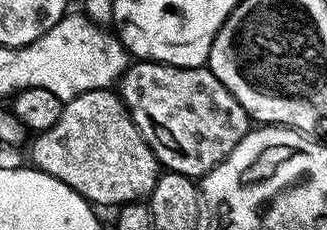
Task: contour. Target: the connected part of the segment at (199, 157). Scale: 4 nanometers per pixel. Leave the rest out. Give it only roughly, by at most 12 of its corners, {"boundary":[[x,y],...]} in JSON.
{"boundary":[[137,59],[119,82],[168,172],[200,179],[251,118],[208,67]]}

